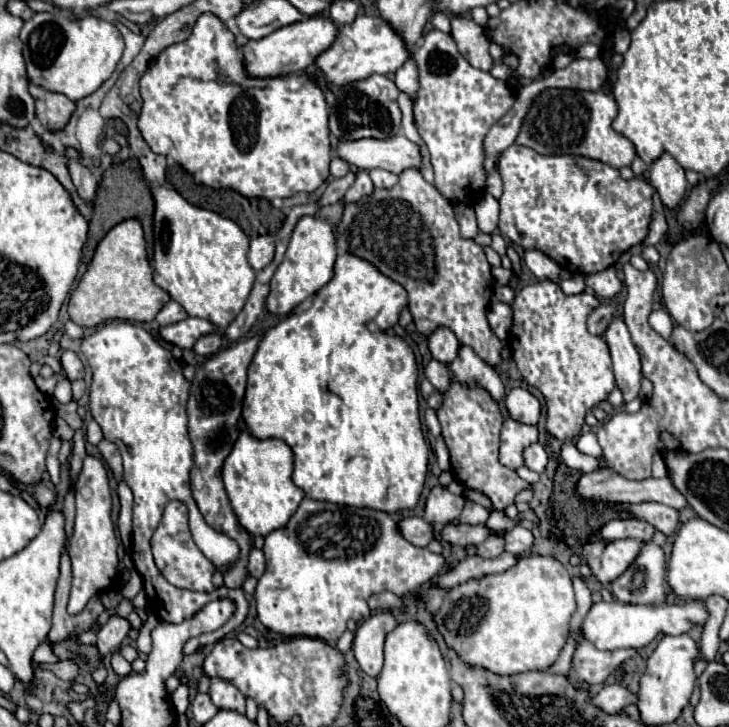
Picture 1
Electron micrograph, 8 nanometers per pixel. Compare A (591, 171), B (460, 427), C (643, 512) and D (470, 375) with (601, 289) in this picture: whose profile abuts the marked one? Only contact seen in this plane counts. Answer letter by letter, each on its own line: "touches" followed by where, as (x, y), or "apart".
A: touches (600, 270)
B: apart
C: apart
D: apart

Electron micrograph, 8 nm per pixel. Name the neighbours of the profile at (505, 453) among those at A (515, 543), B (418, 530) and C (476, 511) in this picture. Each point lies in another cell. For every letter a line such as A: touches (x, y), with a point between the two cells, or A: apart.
A: apart
B: apart
C: apart

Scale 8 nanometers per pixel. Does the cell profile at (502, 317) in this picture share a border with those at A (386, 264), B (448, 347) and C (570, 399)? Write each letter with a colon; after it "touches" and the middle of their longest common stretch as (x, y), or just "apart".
A: touches (490, 325)
B: apart
C: touches (512, 313)

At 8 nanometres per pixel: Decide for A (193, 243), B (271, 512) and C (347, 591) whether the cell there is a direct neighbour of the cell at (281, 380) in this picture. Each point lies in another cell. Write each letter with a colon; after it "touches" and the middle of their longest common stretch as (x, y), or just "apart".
A: apart
B: touches (292, 452)
C: touches (348, 505)

